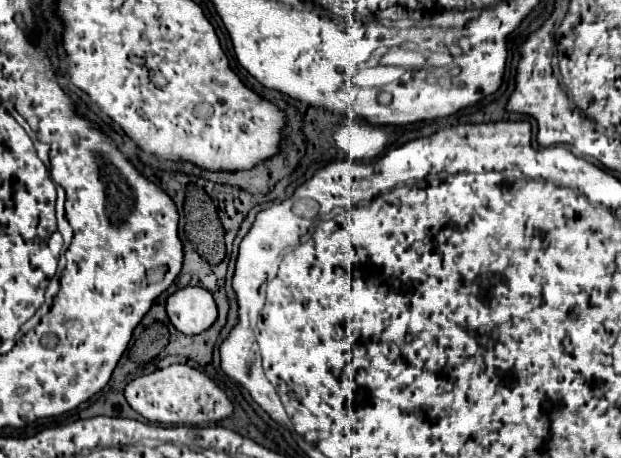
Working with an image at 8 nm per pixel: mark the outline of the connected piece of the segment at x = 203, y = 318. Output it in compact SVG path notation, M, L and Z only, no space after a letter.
M186 286L170 294L166 298L166 314L172 326L186 336L208 330L218 316L212 294L196 286Z

